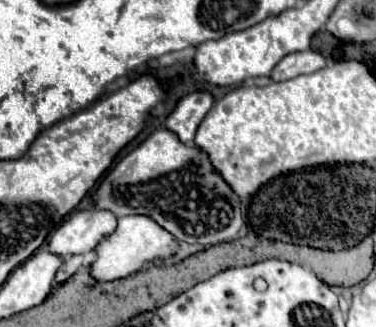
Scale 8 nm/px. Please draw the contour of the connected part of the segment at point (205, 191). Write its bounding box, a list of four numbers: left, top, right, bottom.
[92,128,244,246]

